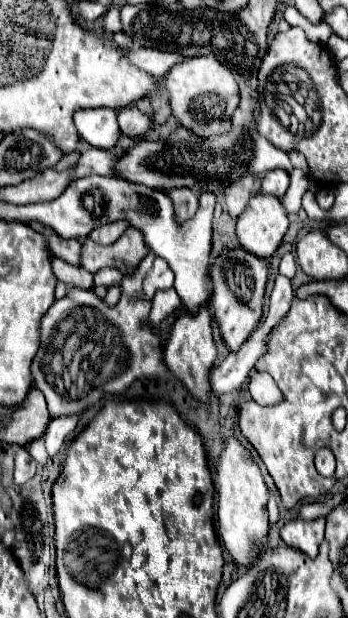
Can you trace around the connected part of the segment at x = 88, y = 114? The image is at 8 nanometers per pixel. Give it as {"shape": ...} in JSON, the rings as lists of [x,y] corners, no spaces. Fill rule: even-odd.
{"shape":[[[81,109],[75,113],[75,125],[81,139],[97,149],[113,149],[121,135],[115,109]]]}

